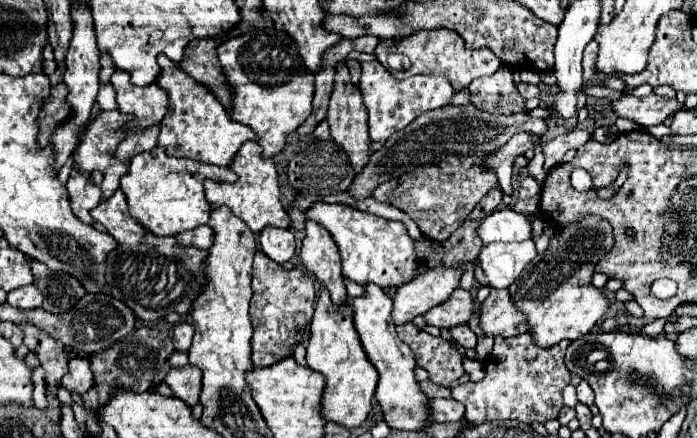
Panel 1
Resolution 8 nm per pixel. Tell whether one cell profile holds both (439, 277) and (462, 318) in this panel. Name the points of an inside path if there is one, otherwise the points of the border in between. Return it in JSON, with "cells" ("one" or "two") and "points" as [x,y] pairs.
{"cells":"two","points":[[423,315],[430,308],[445,302],[453,294],[453,291],[459,287]]}

